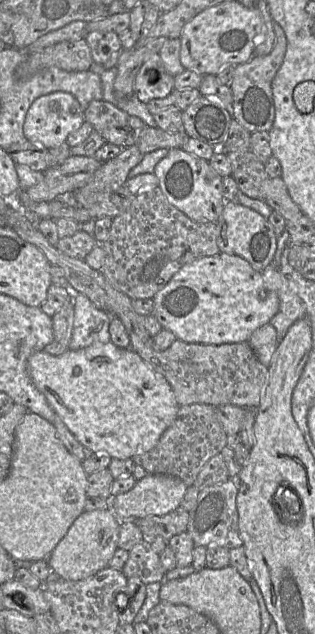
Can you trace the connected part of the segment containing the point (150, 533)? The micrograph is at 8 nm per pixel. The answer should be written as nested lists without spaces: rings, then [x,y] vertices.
[[[182,506],[163,516],[149,516],[135,520],[142,532],[143,540],[152,543],[158,536],[167,543],[180,533],[187,531],[189,512]]]

